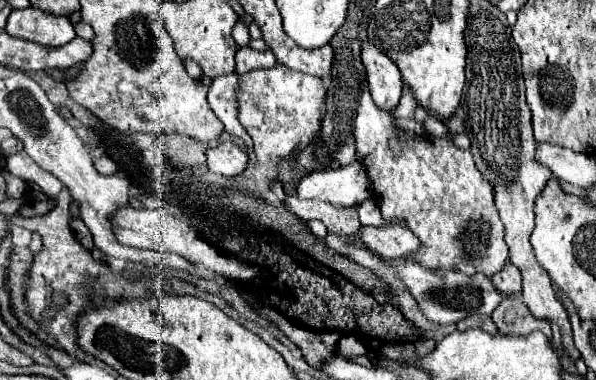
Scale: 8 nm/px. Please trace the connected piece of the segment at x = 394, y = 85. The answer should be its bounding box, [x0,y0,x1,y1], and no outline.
[362,42,402,114]

